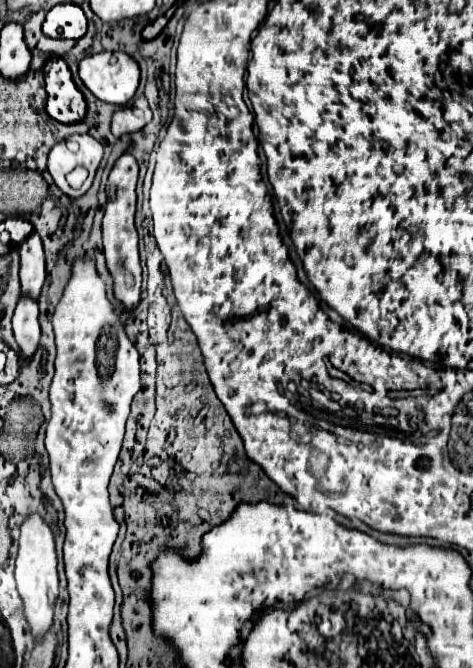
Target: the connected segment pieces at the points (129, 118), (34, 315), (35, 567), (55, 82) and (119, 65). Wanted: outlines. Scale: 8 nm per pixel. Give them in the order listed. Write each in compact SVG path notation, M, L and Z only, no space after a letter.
M136 98L132 106L126 106L112 116L112 134L120 138L122 134L138 132L152 120L152 112L148 108L146 98Z
M22 294L18 304L16 304L16 312L12 318L12 326L14 326L14 336L16 342L22 350L24 358L30 358L40 342L40 324L38 324L38 304L34 298Z
M32 512L20 524L20 548L16 556L16 584L24 600L24 614L32 628L34 638L40 638L52 626L54 602L58 598L58 570L56 570L56 550L54 534L50 526L38 512Z
M48 60L44 66L46 112L64 124L74 124L86 114L86 102L74 86L70 70L64 60Z
M100 52L82 58L78 76L98 100L126 104L138 88L140 70L124 52Z

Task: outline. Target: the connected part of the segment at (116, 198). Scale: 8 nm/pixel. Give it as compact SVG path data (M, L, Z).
M122 154L110 174L106 184L108 202L104 208L102 218L102 238L104 238L104 254L108 270L114 278L114 296L124 302L128 310L132 310L140 302L140 282L142 282L142 268L138 258L138 232L134 226L134 212L136 212L136 182L138 182L138 164L132 154Z

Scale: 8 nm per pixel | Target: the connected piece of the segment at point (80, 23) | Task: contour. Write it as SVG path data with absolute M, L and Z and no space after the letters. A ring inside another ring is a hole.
M64 2L56 4L42 24L42 32L50 38L72 38L78 40L86 34L86 16L78 4Z

